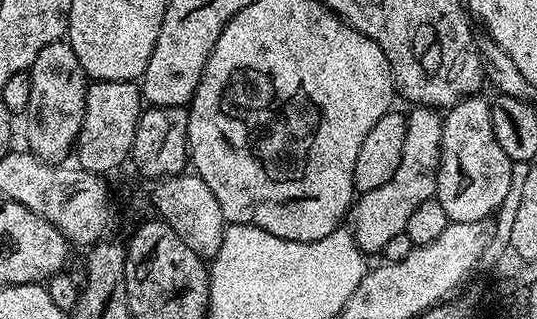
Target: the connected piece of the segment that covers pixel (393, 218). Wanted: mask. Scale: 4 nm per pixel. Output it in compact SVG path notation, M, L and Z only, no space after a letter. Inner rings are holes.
M415 105L410 109L412 111L406 112L405 149L401 149L401 165L397 165L397 173L393 173L393 177L389 177L389 181L385 181L381 189L362 192L353 207L353 234L364 253L383 252L387 242L406 232L413 209L417 209L421 201L435 198L435 175L439 171L443 115L433 107Z

